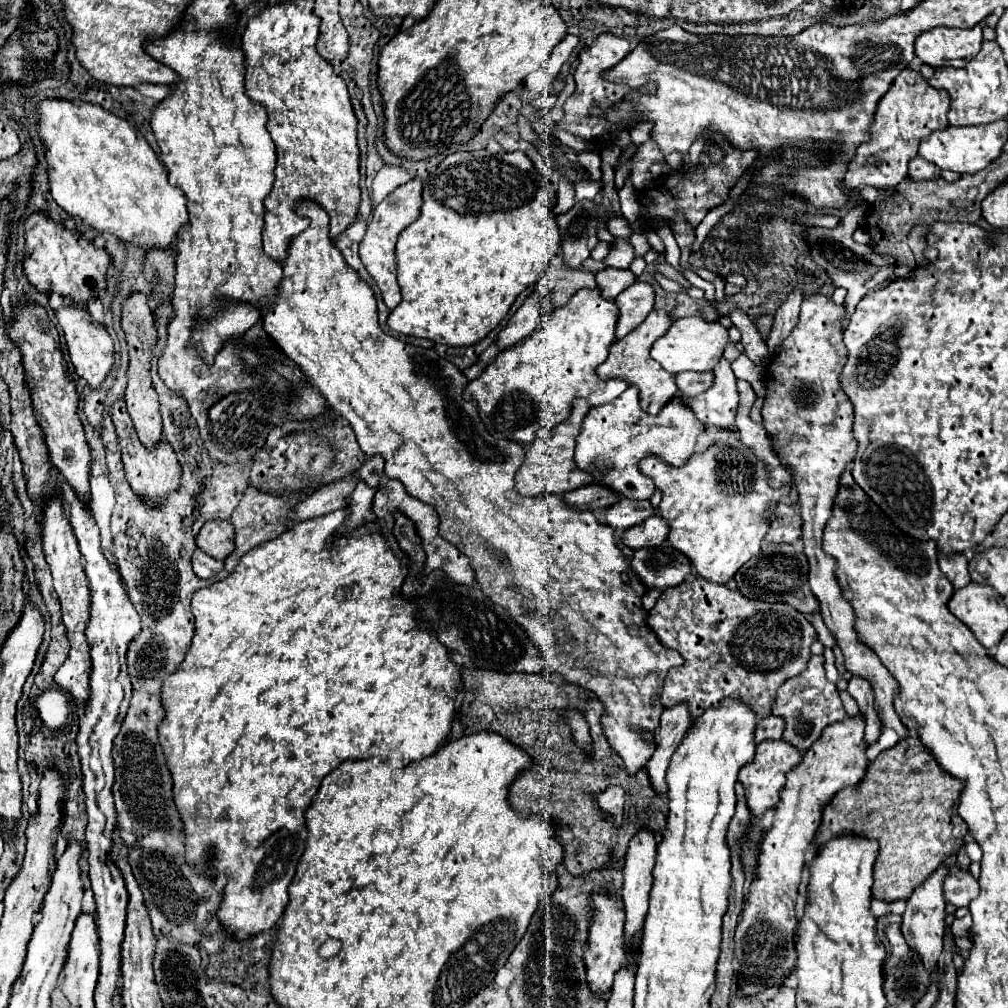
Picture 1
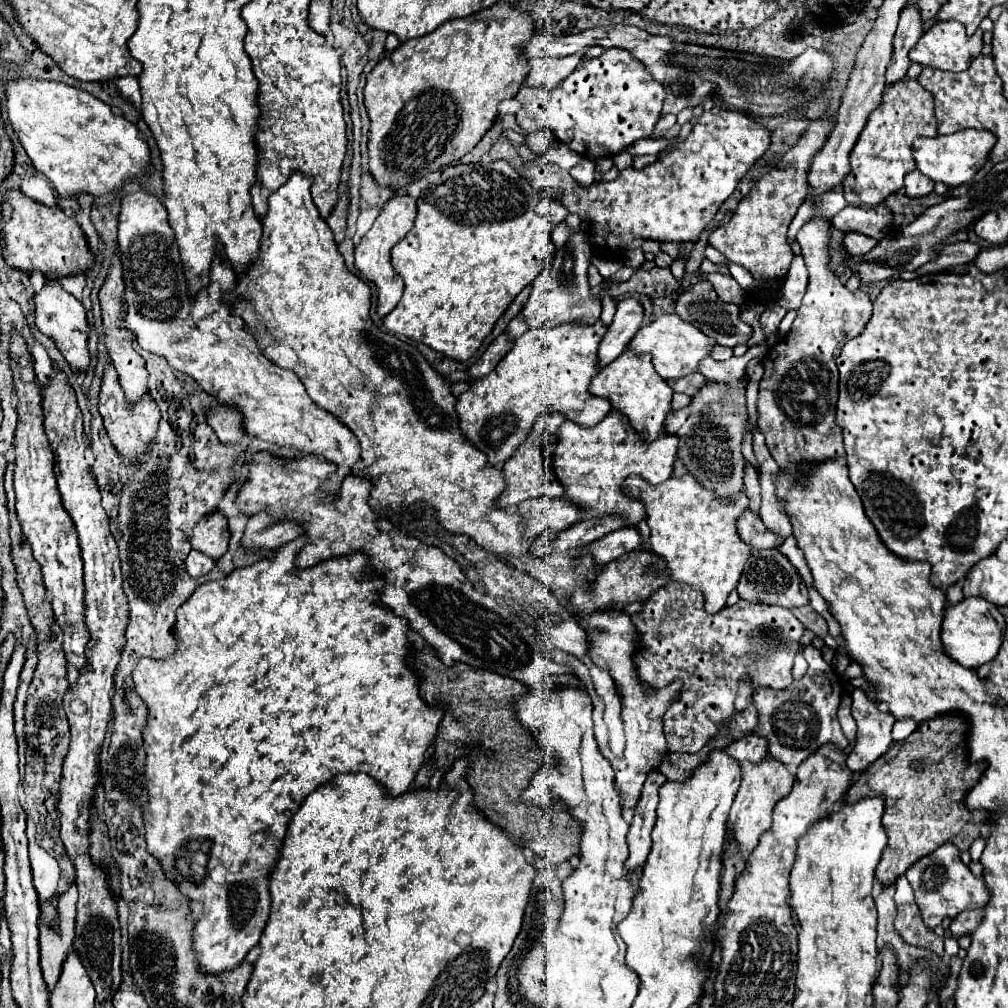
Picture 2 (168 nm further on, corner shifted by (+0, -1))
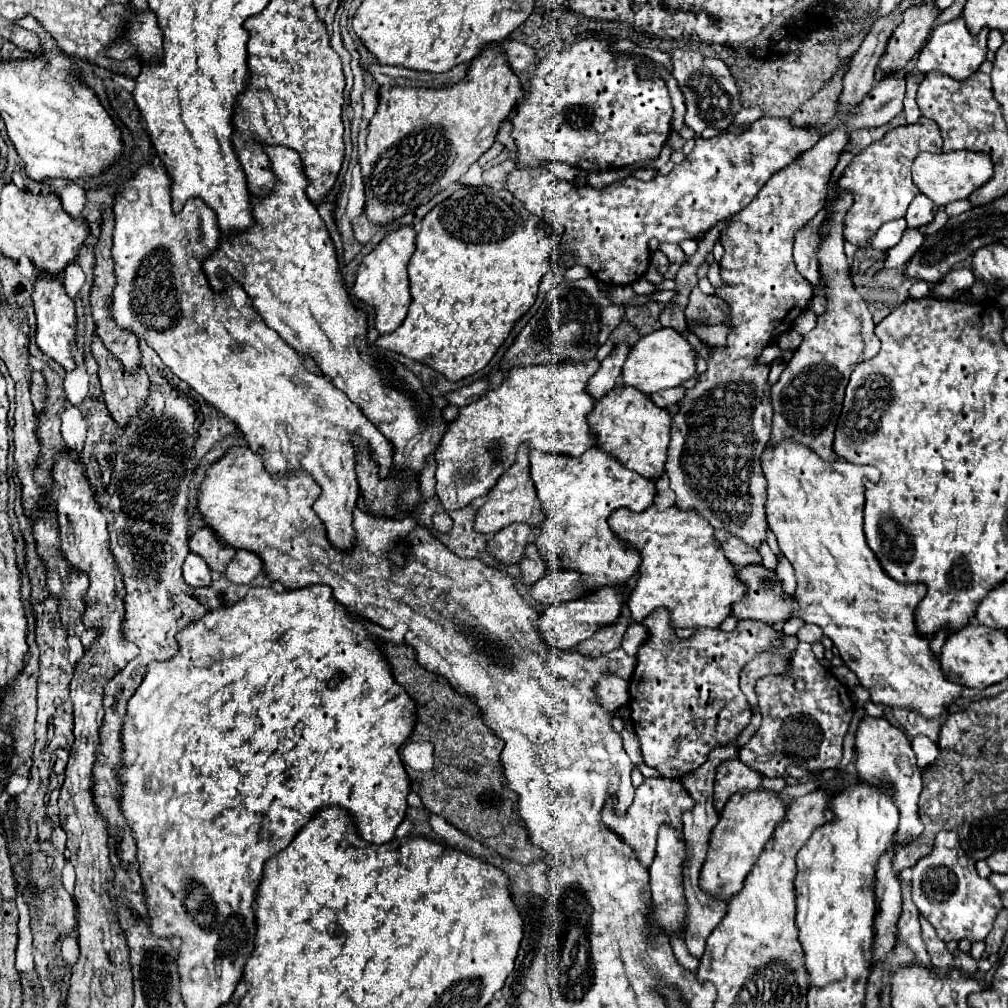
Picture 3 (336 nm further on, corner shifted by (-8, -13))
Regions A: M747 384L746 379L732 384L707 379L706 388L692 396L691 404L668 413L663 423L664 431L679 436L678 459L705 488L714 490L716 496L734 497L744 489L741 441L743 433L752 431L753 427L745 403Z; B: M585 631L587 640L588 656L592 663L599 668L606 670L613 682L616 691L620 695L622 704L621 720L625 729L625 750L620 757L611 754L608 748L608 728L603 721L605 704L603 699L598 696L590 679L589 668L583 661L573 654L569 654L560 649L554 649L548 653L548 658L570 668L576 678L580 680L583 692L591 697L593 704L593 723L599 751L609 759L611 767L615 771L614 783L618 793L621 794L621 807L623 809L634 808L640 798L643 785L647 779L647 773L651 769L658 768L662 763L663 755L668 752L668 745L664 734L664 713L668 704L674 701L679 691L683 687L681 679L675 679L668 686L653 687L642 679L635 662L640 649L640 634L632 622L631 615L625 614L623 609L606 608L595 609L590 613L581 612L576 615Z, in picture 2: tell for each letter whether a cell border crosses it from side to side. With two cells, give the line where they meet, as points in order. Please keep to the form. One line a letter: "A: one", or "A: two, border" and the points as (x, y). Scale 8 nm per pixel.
A: one
B: one

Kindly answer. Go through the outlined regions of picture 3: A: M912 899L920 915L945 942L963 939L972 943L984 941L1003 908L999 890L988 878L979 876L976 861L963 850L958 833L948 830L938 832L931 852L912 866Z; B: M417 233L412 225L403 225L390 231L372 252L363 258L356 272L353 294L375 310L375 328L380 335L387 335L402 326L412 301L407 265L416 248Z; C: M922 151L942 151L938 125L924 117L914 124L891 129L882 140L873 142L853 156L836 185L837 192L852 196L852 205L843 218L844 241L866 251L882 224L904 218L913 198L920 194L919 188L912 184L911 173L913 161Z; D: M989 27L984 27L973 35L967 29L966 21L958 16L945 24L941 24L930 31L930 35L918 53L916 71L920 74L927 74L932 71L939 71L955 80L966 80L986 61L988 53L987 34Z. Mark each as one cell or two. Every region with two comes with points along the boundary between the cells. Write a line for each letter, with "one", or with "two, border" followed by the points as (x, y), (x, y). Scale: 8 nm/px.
A: one
B: one
C: one
D: one

